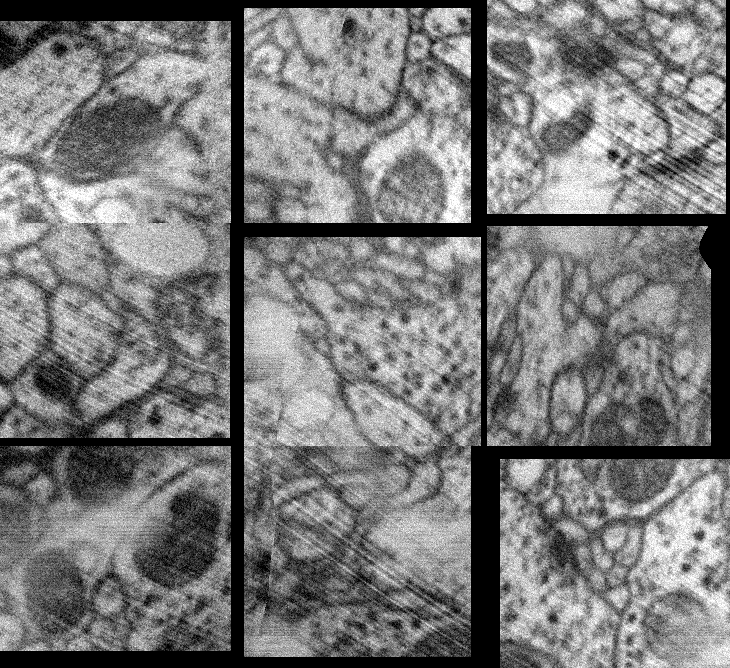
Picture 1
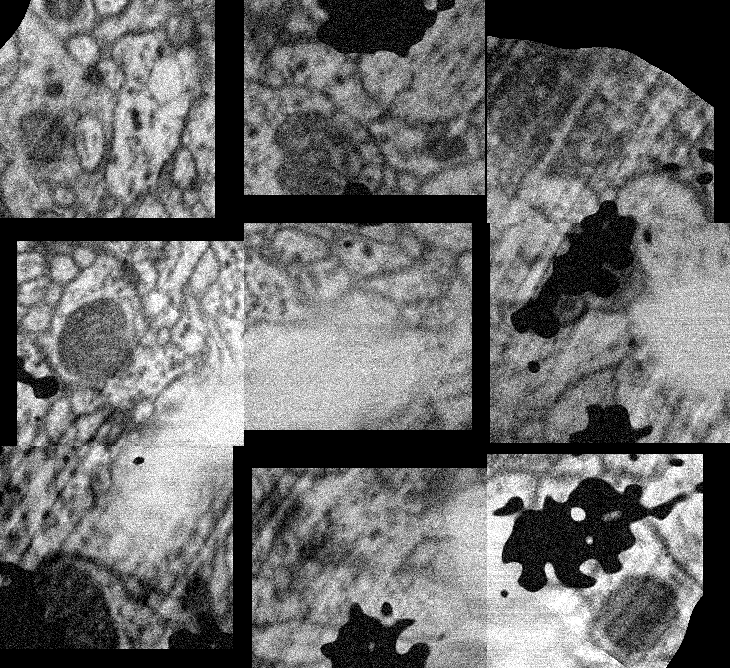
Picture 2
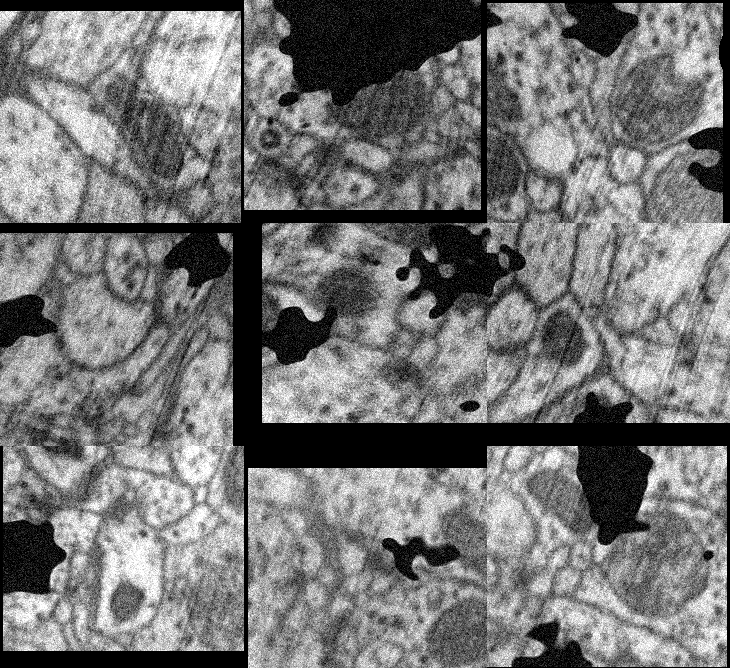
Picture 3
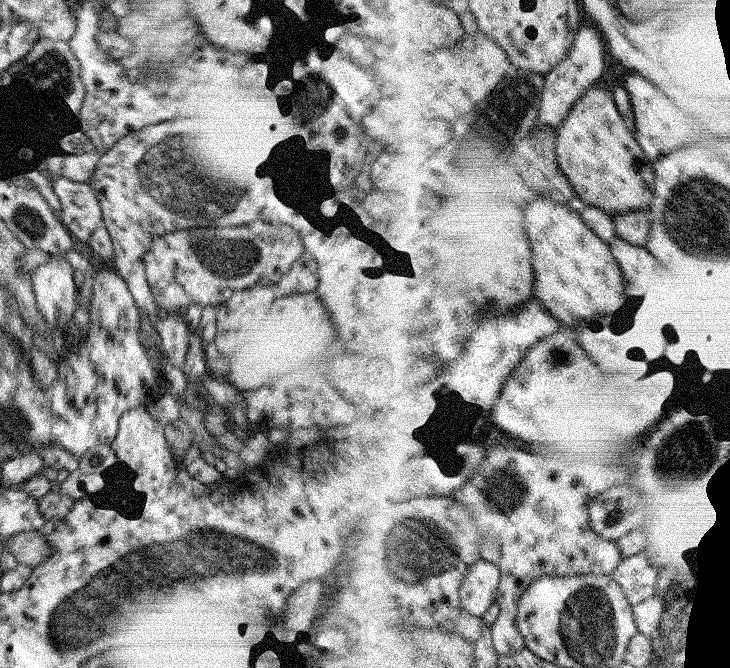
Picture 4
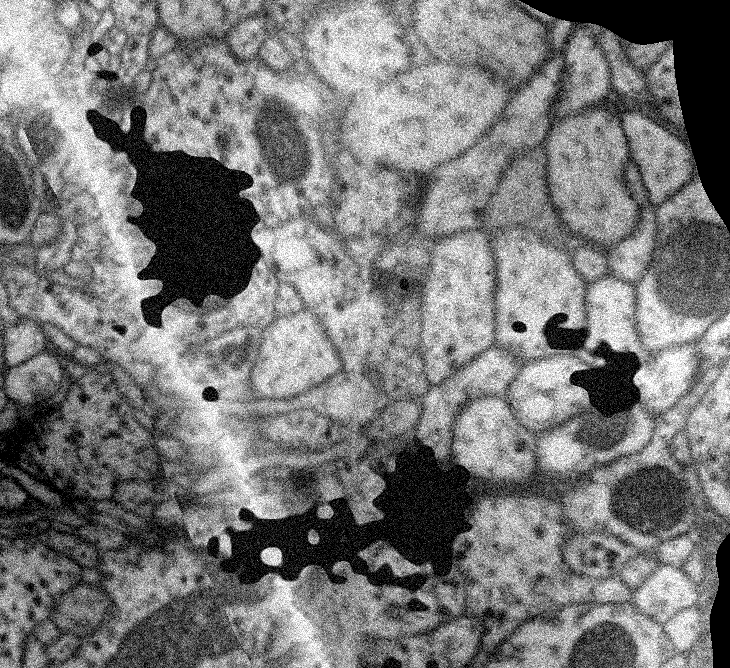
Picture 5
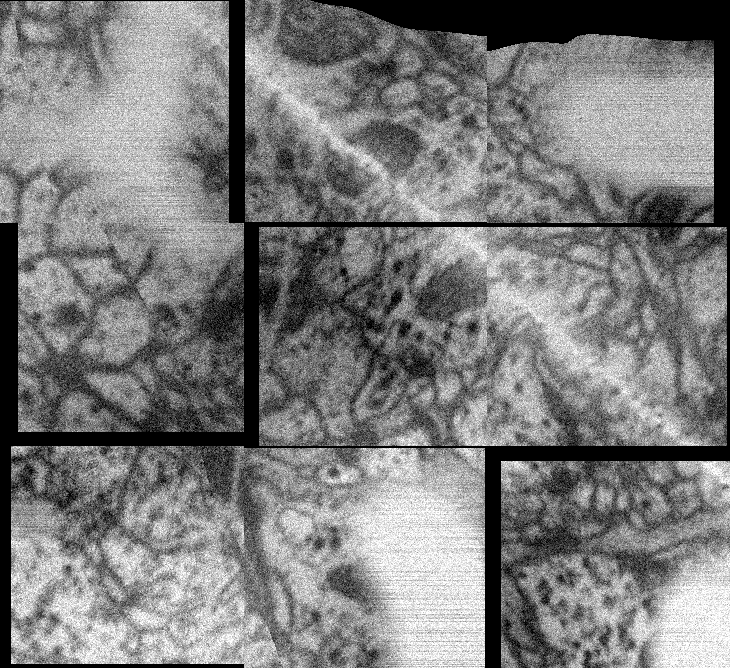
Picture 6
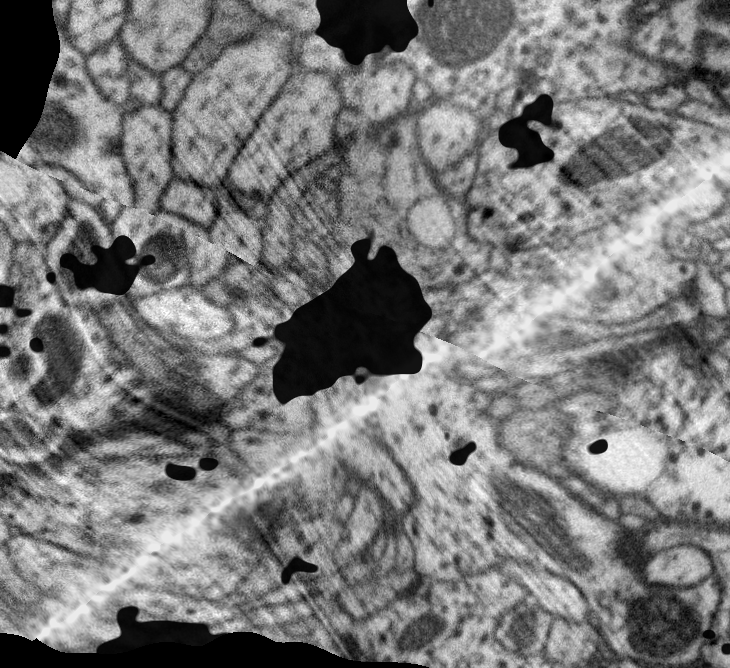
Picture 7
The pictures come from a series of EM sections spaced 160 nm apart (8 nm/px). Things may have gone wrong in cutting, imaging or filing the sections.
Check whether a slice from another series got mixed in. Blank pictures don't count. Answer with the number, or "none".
none

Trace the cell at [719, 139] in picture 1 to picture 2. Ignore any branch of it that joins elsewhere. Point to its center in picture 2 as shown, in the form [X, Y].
[84, 49]

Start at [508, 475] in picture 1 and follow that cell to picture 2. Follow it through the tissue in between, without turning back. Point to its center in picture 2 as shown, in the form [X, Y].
[182, 400]

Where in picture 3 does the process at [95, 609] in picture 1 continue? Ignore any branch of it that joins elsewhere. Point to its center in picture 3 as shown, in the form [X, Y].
[420, 316]

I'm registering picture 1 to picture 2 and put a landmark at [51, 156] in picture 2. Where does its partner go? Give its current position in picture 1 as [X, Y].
[654, 269]

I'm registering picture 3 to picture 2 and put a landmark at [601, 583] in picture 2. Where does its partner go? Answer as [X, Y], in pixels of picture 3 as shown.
[501, 296]

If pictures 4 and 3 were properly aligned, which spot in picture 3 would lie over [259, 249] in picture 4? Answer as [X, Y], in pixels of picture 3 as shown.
[595, 632]

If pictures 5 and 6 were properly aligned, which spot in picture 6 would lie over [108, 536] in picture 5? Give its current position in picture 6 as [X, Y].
[512, 534]

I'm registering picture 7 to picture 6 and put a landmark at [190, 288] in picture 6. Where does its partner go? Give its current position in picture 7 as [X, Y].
[261, 186]

